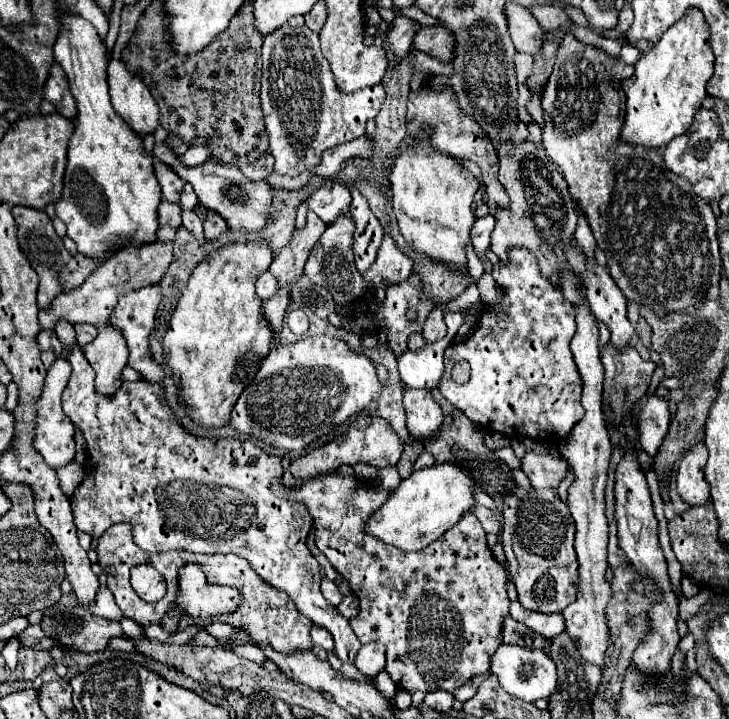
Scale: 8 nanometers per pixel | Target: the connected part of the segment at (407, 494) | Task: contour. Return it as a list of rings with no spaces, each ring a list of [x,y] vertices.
[[[451,462],[435,464],[431,468],[415,470],[409,478],[401,480],[389,502],[369,518],[367,532],[405,552],[421,550],[455,526],[475,504],[475,480],[471,474]]]

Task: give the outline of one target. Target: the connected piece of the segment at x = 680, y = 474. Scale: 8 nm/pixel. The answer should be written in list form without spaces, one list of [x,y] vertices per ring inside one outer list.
[[[695,444],[679,464],[677,470],[677,492],[689,506],[703,506],[709,502],[709,484],[703,476],[707,462],[707,446]]]

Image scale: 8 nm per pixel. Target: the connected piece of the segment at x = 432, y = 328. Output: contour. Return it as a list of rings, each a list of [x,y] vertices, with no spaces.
[[[437,306],[437,308],[433,308],[431,314],[427,316],[427,322],[425,322],[425,326],[423,326],[425,342],[441,340],[441,338],[447,334],[447,326],[445,326],[443,314],[445,314],[445,308],[443,308],[443,306]]]

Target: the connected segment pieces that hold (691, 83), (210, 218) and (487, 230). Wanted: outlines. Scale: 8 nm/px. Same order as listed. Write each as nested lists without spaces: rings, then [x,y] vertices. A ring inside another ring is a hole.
[[[689,8],[687,14],[675,22],[649,52],[641,54],[633,76],[621,82],[621,88],[627,94],[621,140],[641,144],[645,148],[659,148],[661,144],[685,134],[707,96],[705,86],[713,76],[713,60],[705,16],[699,8]]]
[[[207,210],[207,218],[203,222],[203,228],[205,228],[205,236],[211,238],[211,240],[215,240],[221,232],[227,230],[227,222],[217,212]]]
[[[491,214],[483,216],[483,218],[477,218],[475,224],[473,224],[473,230],[471,230],[471,240],[473,240],[473,246],[475,246],[475,252],[479,256],[485,256],[485,250],[489,248],[489,236],[495,228],[495,220]]]

